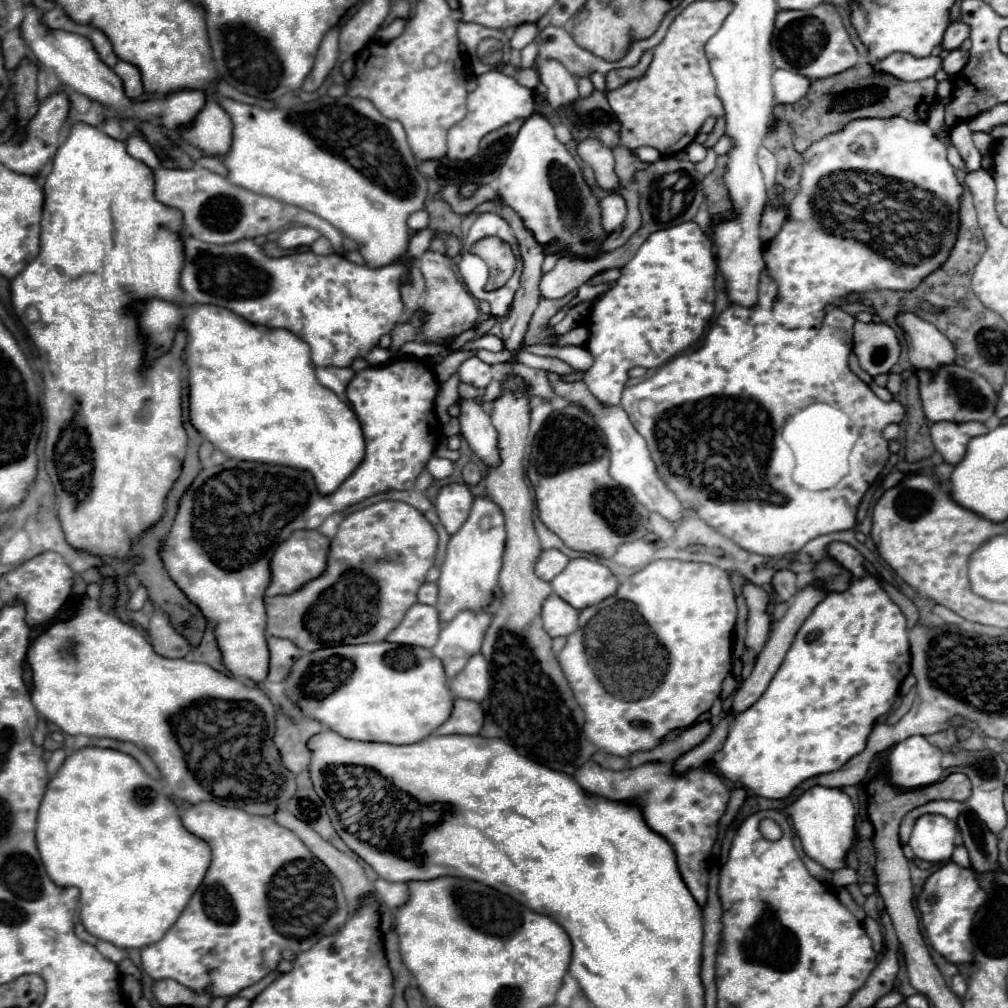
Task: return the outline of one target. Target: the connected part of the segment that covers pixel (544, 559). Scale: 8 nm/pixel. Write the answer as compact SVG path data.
M548 549L548 551L542 551L538 563L536 563L536 575L542 579L542 581L552 581L552 577L556 577L556 573L562 573L564 571L564 565L568 565L568 557L556 549Z

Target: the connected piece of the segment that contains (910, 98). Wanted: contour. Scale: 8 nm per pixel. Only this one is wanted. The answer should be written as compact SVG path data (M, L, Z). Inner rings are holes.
M864 63L852 67L836 77L826 77L824 81L814 81L810 85L808 97L792 103L792 105L776 105L774 115L790 123L794 133L794 147L796 151L808 149L814 141L836 133L848 125L848 121L860 117L904 117L908 121L926 121L928 111L938 101L936 99L936 79L924 79L914 83L904 83L894 79L892 75L874 73L874 69Z

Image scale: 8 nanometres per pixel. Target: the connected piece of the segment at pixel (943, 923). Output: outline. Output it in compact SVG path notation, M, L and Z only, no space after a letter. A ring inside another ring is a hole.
M948 861L942 865L936 873L932 873L920 895L918 895L918 911L922 915L922 925L926 929L930 945L948 961L952 963L964 963L970 965L974 961L974 947L970 941L970 931L972 931L972 919L980 905L986 901L986 891L980 887L976 879L976 871L972 867L960 867L954 861ZM930 895L938 897L938 903L930 905L926 899Z

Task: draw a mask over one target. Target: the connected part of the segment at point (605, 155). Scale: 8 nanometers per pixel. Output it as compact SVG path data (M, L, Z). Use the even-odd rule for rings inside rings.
M588 137L584 141L578 143L578 155L584 163L588 163L594 173L596 173L596 181L602 189L606 189L606 169L614 169L614 153L612 149L600 145L596 139ZM586 141L594 141L594 143L586 143Z

